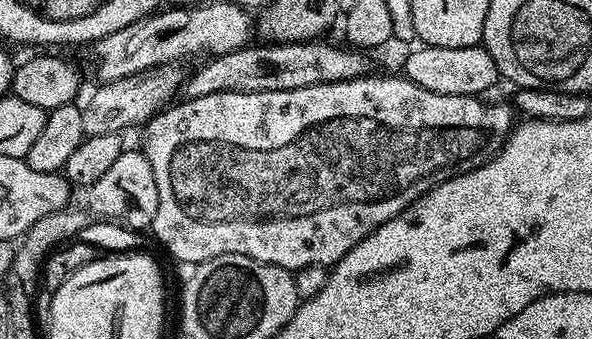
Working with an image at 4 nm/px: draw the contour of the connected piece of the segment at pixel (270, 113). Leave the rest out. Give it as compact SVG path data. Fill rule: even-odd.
M362 75L359 79L341 79L335 83L308 85L304 89L284 89L276 93L208 93L208 97L183 98L182 103L167 106L151 116L145 124L140 150L152 165L152 177L156 177L156 217L152 232L166 246L166 251L182 263L197 265L212 257L236 253L252 257L261 263L271 263L283 267L288 272L299 271L308 265L331 268L347 255L364 237L368 237L377 227L384 225L392 217L399 215L405 207L412 206L420 196L428 193L438 183L453 175L463 175L465 171L484 165L497 155L506 144L516 123L516 115L509 106L498 103L495 107L485 107L481 98L465 95L452 97L444 93L432 93L404 77L394 75Z

